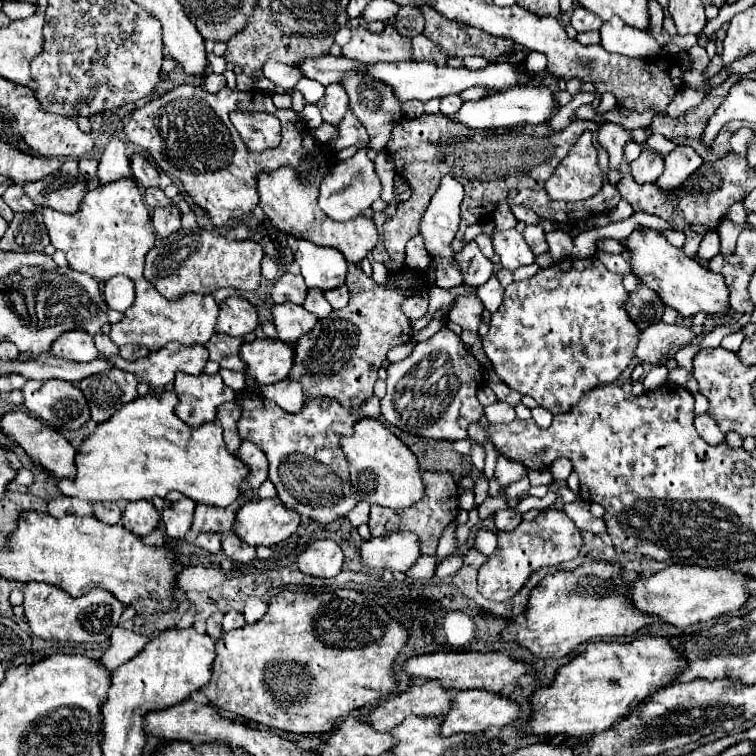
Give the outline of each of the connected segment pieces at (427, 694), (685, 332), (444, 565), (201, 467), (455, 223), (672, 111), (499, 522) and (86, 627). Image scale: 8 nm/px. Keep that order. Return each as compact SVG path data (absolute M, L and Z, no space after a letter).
M439 682L411 684L401 694L391 694L385 702L375 706L367 720L373 730L389 732L393 726L401 724L407 716L443 716L451 704L451 692L441 688Z
M657 322L639 334L635 358L649 364L659 364L675 348L689 344L695 334L687 326L669 326Z
M449 556L445 560L441 560L435 568L435 578L445 578L445 576L451 576L455 574L459 568L463 566L463 556Z
M151 392L143 398L135 398L125 404L111 420L97 426L97 430L81 444L75 456L77 478L75 480L59 480L59 490L68 497L83 498L91 502L135 502L135 500L151 500L155 496L165 498L169 492L181 492L197 504L219 506L225 508L233 504L241 496L241 484L249 476L249 468L229 454L223 442L223 430L217 422L205 422L199 428L181 426L171 428L167 438L163 438L163 420L161 420L161 392Z
M445 176L445 178L441 178L441 186L435 192L435 196L431 198L431 204L425 210L423 220L421 220L421 234L425 240L425 248L431 254L431 258L435 258L435 270L437 270L435 284L441 288L455 288L455 286L463 284L461 268L457 266L457 262L453 262L455 252L451 248L451 242L453 242L457 228L459 228L459 204L461 204L461 200L463 200L463 186L453 176Z
M679 90L679 94L675 94L671 106L667 106L667 114L671 118L677 118L681 114L685 114L689 108L695 108L703 102L703 98L707 96L709 90L705 92L697 92L697 90Z
M513 508L499 510L493 514L493 524L497 532L511 532L521 522L521 514L517 514Z
M29 582L25 586L23 606L25 618L35 636L63 642L105 642L123 614L123 604L105 588L93 588L81 598L73 598L65 594L65 590L57 590L57 586L45 586L45 582Z

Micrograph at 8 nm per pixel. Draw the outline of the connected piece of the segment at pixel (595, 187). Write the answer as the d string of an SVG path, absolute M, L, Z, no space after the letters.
M585 130L573 144L573 150L559 162L545 182L549 200L578 202L596 194L603 185L603 174L597 164L597 150L591 142L591 130Z

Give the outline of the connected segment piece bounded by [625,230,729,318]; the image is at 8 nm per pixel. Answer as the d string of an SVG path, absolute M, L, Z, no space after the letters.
M645 230L643 234L641 232L633 232L627 240L625 240L625 246L629 248L631 252L631 268L633 268L633 274L643 282L647 284L649 288L653 288L661 300L675 308L683 318L691 318L695 316L697 312L703 312L707 316L723 316L729 312L729 288L725 286L725 278L721 278L721 274L717 272L709 272L707 266L701 266L697 260L685 256L685 252L681 248L675 248L671 246L665 236L661 236L657 230Z

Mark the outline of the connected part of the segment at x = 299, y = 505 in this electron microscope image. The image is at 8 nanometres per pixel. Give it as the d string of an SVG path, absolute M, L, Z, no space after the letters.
M249 396L241 406L239 434L243 440L253 440L265 452L269 460L269 480L275 484L281 502L297 514L321 524L347 518L351 508L361 502L361 496L349 482L339 436L353 430L359 418L351 416L351 412L333 398L305 398L303 410L297 414L285 412L275 402L261 396Z

